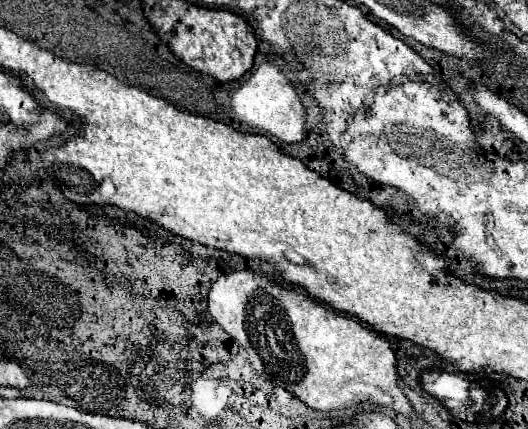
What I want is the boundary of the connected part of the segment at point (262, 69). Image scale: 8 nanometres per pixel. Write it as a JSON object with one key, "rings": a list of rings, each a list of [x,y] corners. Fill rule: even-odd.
{"rings":[[[269,62],[261,64],[249,76],[249,80],[233,94],[231,106],[233,106],[233,112],[247,126],[261,128],[261,130],[269,132],[271,136],[275,136],[275,138],[279,138],[281,142],[287,142],[287,144],[303,140],[303,134],[305,134],[305,106],[301,104],[293,84],[283,76],[279,66],[275,66],[275,64],[269,64]]]}

